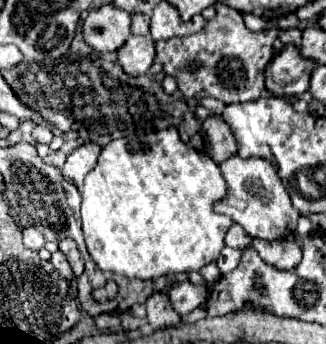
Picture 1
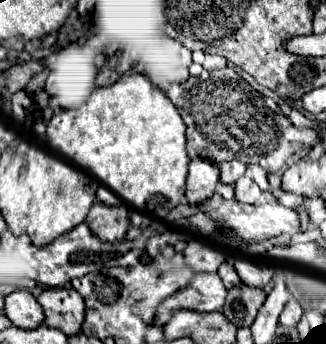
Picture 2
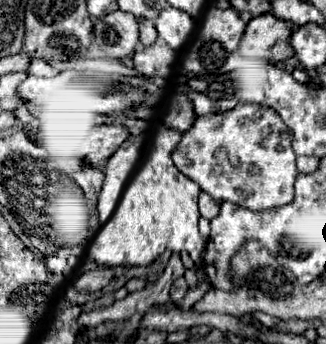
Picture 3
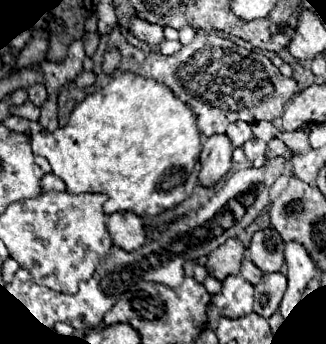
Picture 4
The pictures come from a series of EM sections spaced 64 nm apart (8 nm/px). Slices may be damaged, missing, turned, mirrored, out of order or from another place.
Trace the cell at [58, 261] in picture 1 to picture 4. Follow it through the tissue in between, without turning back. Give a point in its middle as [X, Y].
[152, 33]

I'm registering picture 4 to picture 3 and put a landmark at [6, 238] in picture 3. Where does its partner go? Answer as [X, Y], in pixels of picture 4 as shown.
[242, 30]

